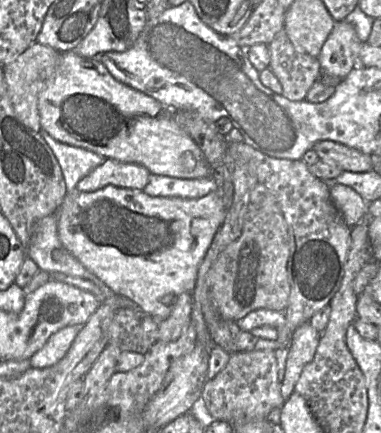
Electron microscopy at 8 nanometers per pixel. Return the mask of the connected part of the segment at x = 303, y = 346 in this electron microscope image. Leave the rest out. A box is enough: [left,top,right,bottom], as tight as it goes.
[280,321,321,400]

